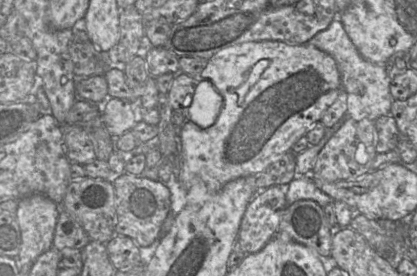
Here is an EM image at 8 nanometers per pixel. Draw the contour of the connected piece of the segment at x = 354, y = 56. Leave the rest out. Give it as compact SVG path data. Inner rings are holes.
M339 16L332 20L325 30L317 33L306 44L312 45L334 58L340 73L342 89L347 92L347 111L334 126L326 129L324 137L317 145L309 146L306 150L296 155L296 176L311 175L317 155L348 118L376 121L379 117L390 114L394 100L390 93L392 78L386 73L385 65L371 63L360 55L347 35Z

